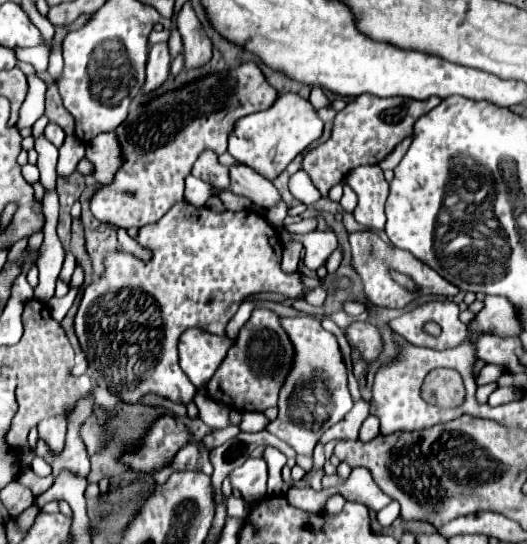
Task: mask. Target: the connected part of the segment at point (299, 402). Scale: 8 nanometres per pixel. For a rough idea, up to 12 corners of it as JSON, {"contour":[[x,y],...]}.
{"contour":[[281,317],[295,363],[267,431],[311,457],[355,403],[335,335]]}

